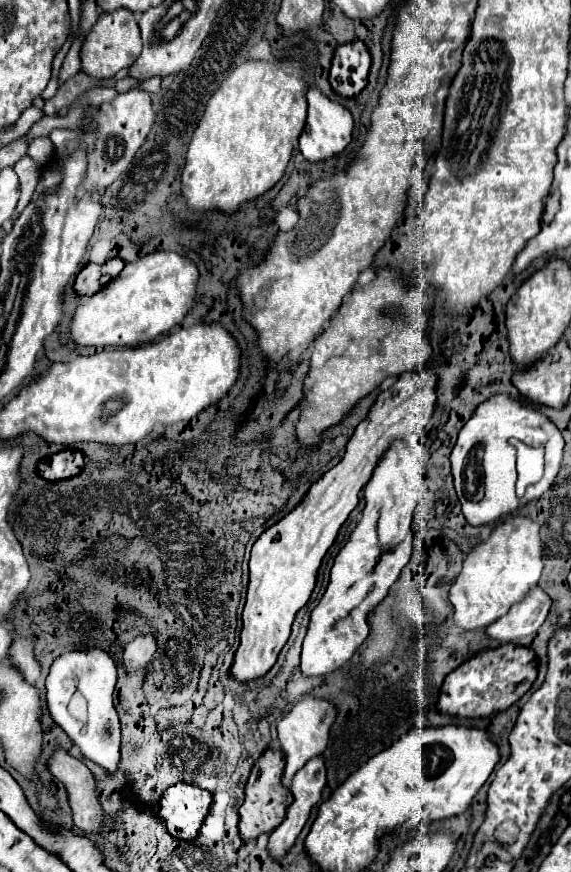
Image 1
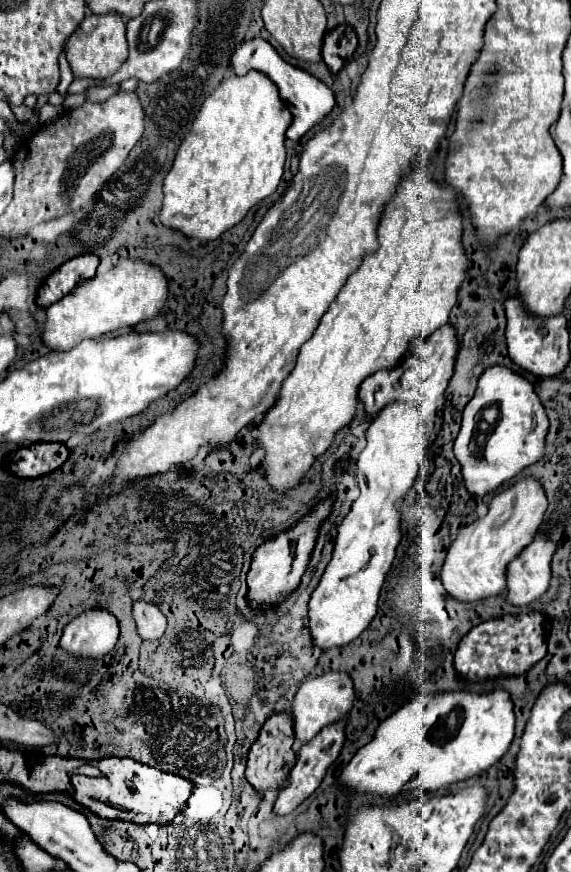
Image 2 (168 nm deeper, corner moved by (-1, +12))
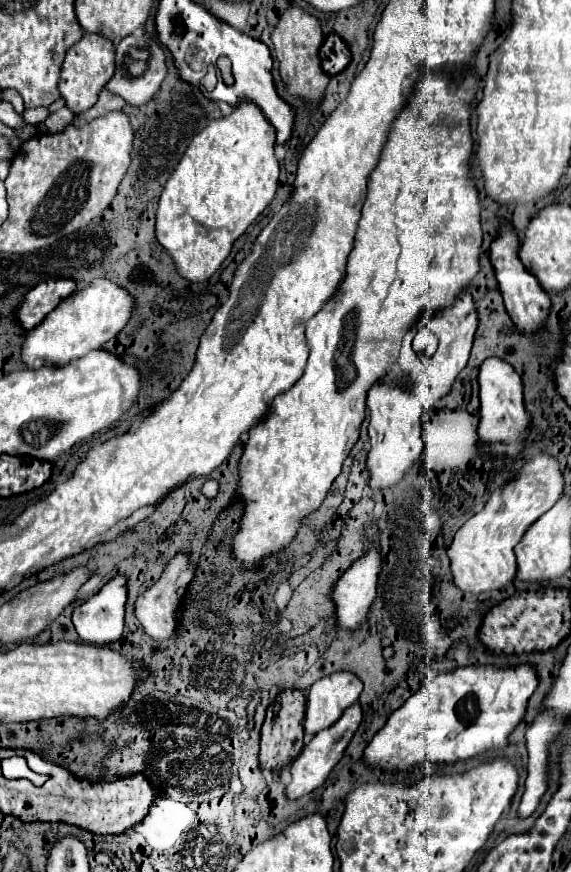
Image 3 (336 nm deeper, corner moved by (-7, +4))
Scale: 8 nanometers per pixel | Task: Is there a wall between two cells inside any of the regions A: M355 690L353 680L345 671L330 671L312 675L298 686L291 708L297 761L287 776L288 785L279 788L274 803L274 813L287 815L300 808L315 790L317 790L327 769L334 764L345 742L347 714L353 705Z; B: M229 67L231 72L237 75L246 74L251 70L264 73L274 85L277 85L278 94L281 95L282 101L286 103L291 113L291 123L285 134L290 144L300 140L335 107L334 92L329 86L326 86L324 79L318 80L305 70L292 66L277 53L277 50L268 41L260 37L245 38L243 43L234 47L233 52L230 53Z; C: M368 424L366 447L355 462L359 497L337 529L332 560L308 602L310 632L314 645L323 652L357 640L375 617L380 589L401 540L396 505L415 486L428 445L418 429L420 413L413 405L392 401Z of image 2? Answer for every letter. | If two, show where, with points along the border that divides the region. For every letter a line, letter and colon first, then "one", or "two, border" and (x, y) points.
A: two, border (345, 717), (327, 724), (297, 752)
B: one
C: one

